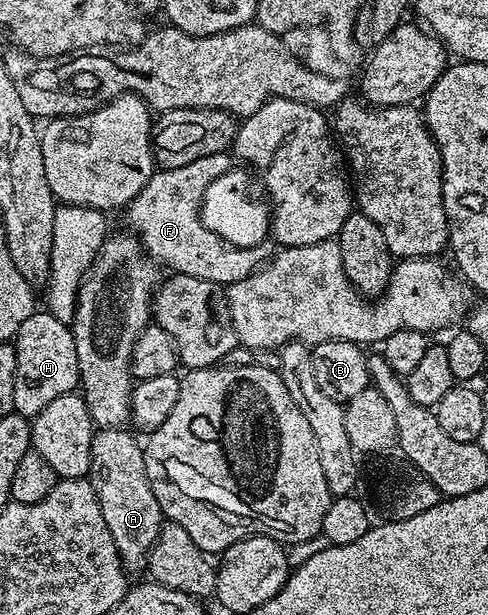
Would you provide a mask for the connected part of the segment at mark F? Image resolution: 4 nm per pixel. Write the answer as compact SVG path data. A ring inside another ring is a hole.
M226 152L205 155L205 159L196 159L185 167L159 169L151 174L149 183L145 183L143 190L126 206L130 232L139 238L144 254L152 261L160 266L168 265L176 274L205 279L220 287L245 279L259 268L258 248L235 248L202 223L200 205L206 188L219 177L221 167L232 164L230 161L233 161L232 154Z

